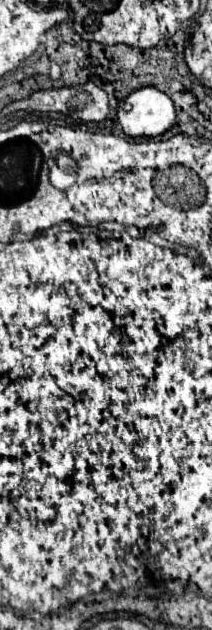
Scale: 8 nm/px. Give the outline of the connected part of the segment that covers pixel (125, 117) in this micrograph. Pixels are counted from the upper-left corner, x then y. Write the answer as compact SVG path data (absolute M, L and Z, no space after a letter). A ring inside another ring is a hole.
M154 86L134 90L118 106L118 124L130 138L160 136L174 124L174 118L172 100ZM122 106L128 106L128 110Z

